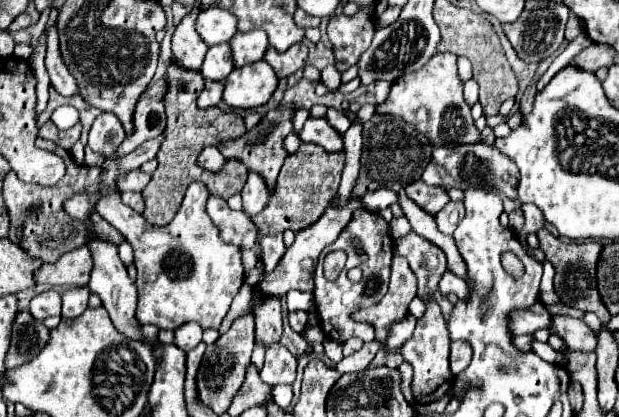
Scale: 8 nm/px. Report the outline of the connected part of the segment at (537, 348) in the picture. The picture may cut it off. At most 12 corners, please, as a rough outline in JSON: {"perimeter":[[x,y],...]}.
{"perimeter":[[531,341],[531,351],[543,361],[565,365],[565,357],[547,343]]}

